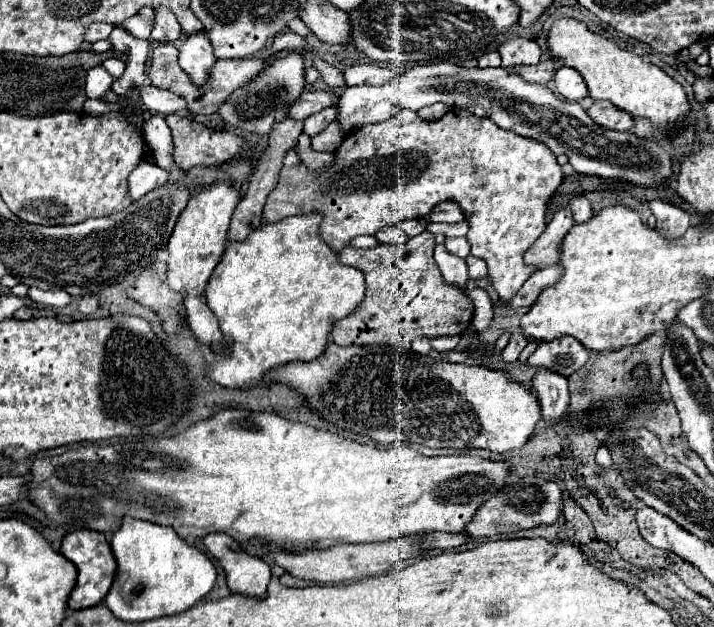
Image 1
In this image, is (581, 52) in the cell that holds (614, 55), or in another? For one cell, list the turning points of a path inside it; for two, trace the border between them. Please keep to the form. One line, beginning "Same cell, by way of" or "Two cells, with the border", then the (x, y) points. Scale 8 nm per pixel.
Same cell, by way of (584, 53)

